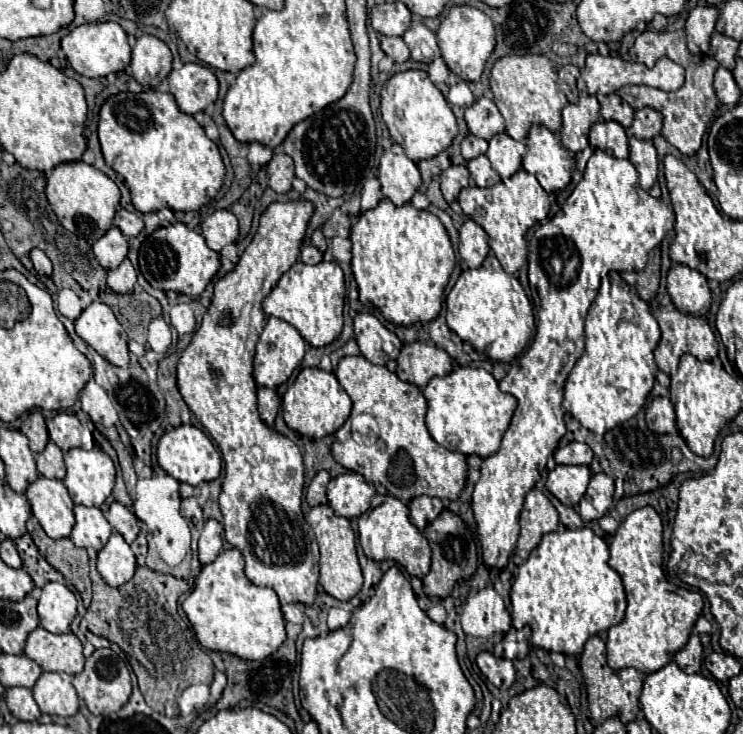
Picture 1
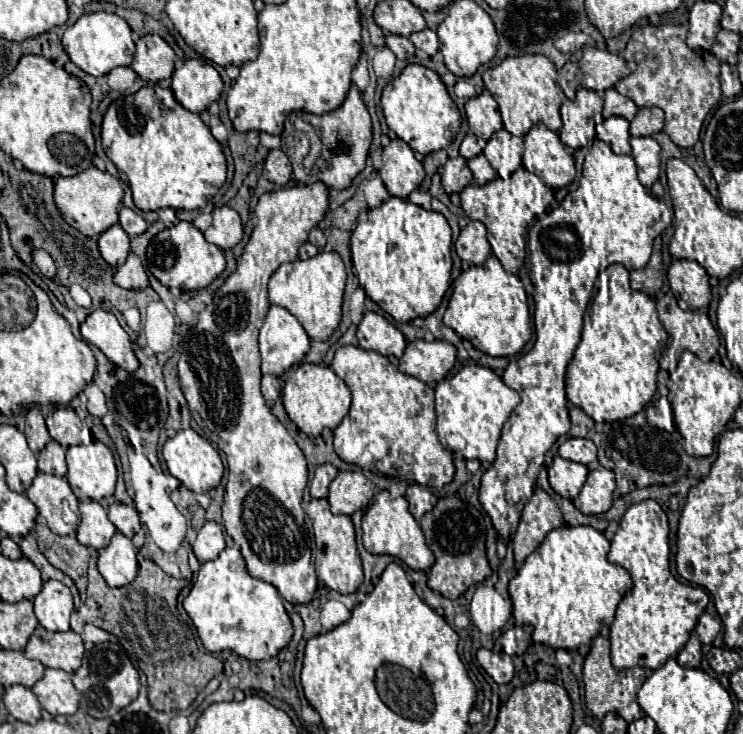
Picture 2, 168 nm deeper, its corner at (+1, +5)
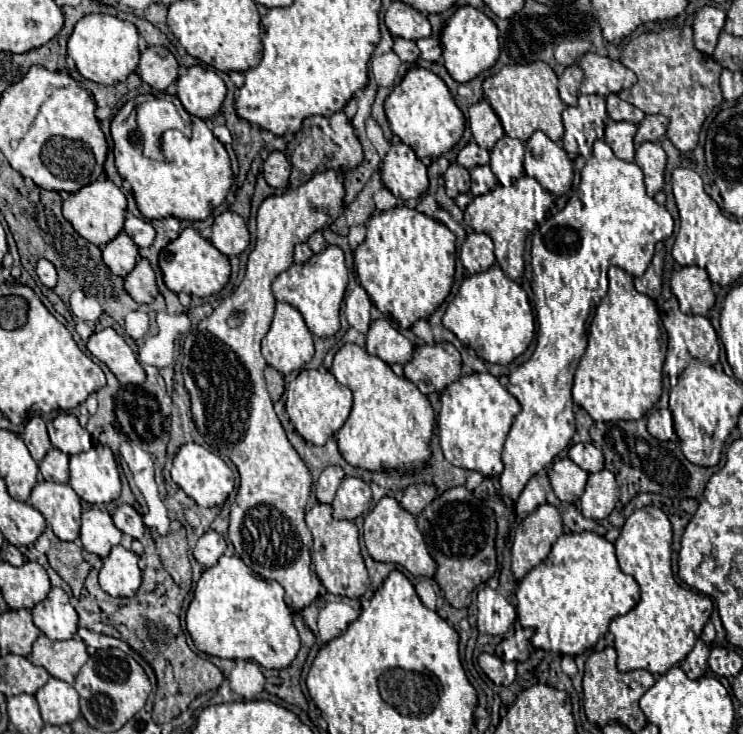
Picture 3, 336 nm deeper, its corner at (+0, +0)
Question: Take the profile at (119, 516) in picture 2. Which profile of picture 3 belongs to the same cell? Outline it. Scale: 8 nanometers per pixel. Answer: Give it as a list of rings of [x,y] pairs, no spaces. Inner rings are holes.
[[[120,505],[116,509],[116,513],[112,515],[112,519],[114,519],[114,525],[122,533],[126,533],[126,535],[130,535],[134,539],[142,539],[142,535],[144,535],[142,515],[132,505]]]

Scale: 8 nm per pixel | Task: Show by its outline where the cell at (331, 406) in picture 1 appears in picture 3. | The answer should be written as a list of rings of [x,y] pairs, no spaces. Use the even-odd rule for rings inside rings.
[[[304,369],[286,387],[286,413],[294,429],[310,443],[324,445],[348,419],[352,409],[352,391],[340,385],[330,371],[310,371]]]

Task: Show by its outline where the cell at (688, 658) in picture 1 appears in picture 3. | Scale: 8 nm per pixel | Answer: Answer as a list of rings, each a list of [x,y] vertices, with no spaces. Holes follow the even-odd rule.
[[[698,639],[696,645],[694,645],[694,649],[692,649],[692,651],[688,653],[688,657],[680,663],[682,671],[684,671],[690,679],[702,677],[704,671],[706,671],[706,667],[708,667],[708,665],[706,665],[708,653],[710,653],[710,647],[708,647],[702,639]]]

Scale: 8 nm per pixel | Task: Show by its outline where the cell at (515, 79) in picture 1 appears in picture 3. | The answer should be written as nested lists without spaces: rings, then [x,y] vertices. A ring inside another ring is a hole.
[[[534,61],[530,65],[506,65],[498,73],[490,75],[484,83],[484,97],[500,117],[508,137],[526,143],[534,131],[544,131],[552,141],[560,141],[564,135],[562,111],[566,103],[558,95],[558,77],[544,61]]]

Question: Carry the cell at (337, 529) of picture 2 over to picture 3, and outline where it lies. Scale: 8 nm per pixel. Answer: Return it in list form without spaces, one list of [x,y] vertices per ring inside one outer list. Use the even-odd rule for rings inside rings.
[[[318,503],[306,513],[306,525],[312,531],[314,539],[314,569],[322,585],[332,593],[340,597],[362,597],[366,587],[370,585],[368,571],[364,567],[364,559],[360,555],[358,545],[358,529],[352,521],[336,521],[332,517],[332,507]]]

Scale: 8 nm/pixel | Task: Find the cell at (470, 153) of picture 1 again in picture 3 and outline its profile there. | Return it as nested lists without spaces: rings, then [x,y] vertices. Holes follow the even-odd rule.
[[[470,141],[460,153],[458,153],[458,163],[466,169],[478,167],[478,165],[488,165],[490,161],[490,153],[482,147],[476,145],[476,141]]]

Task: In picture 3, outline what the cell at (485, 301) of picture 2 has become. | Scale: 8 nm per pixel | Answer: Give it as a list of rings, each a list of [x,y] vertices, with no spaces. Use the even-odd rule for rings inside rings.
[[[498,265],[464,279],[456,297],[448,303],[442,323],[466,347],[472,347],[480,359],[498,365],[512,363],[534,339],[534,313],[528,295],[516,281],[508,279]]]

